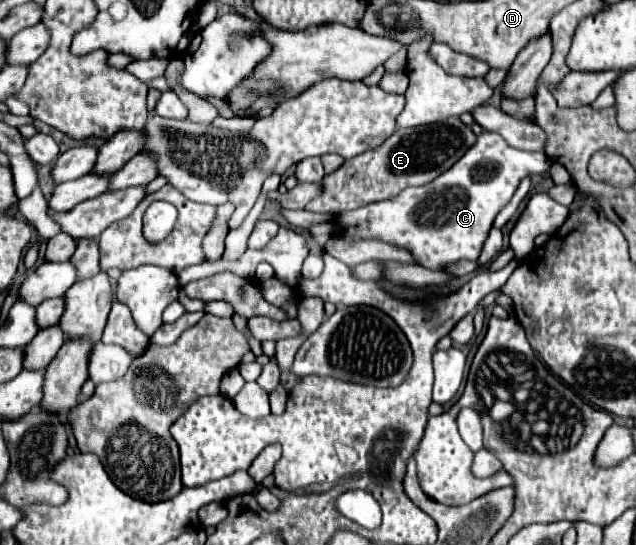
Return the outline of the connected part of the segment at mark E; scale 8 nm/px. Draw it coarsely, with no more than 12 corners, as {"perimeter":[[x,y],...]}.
{"perimeter":[[458,117],[398,129],[322,179],[344,213],[426,185],[474,145]]}

